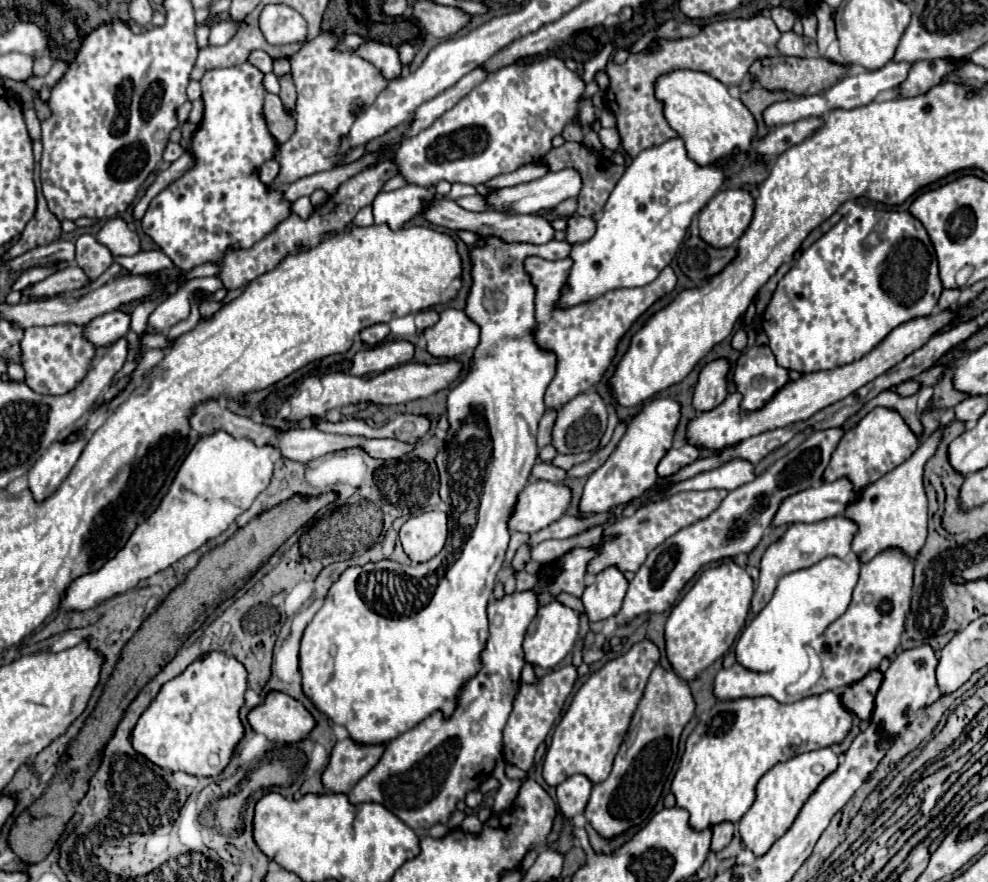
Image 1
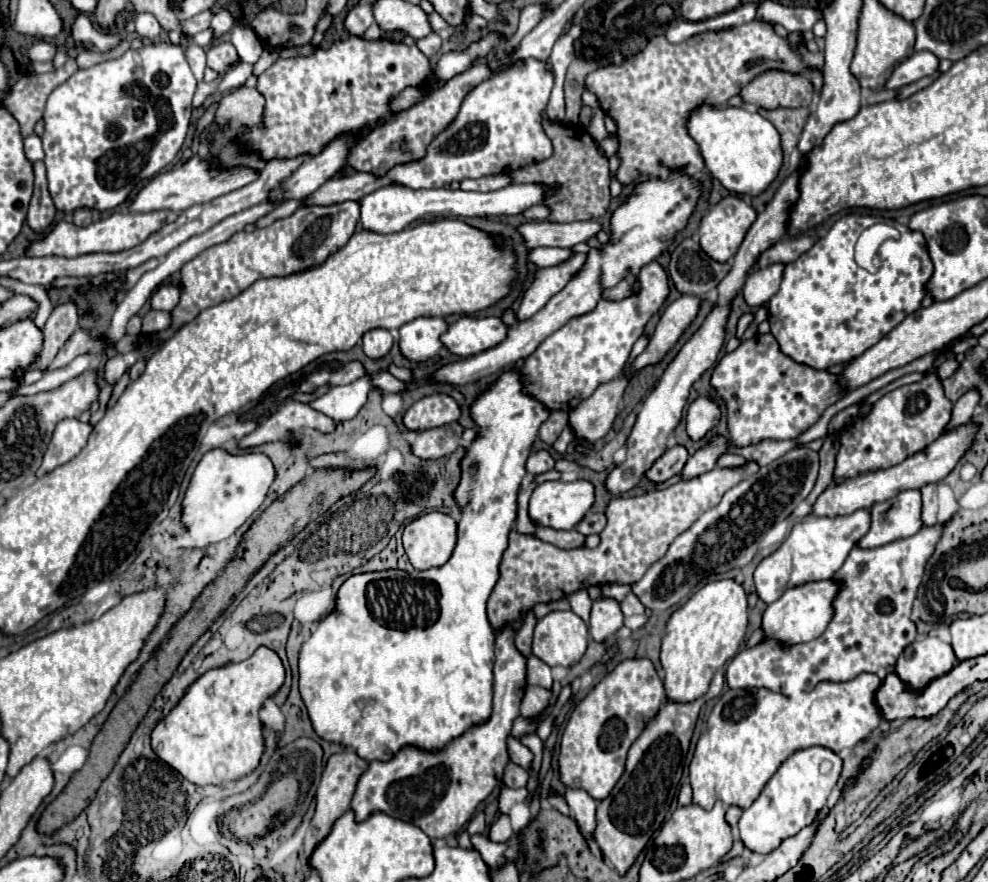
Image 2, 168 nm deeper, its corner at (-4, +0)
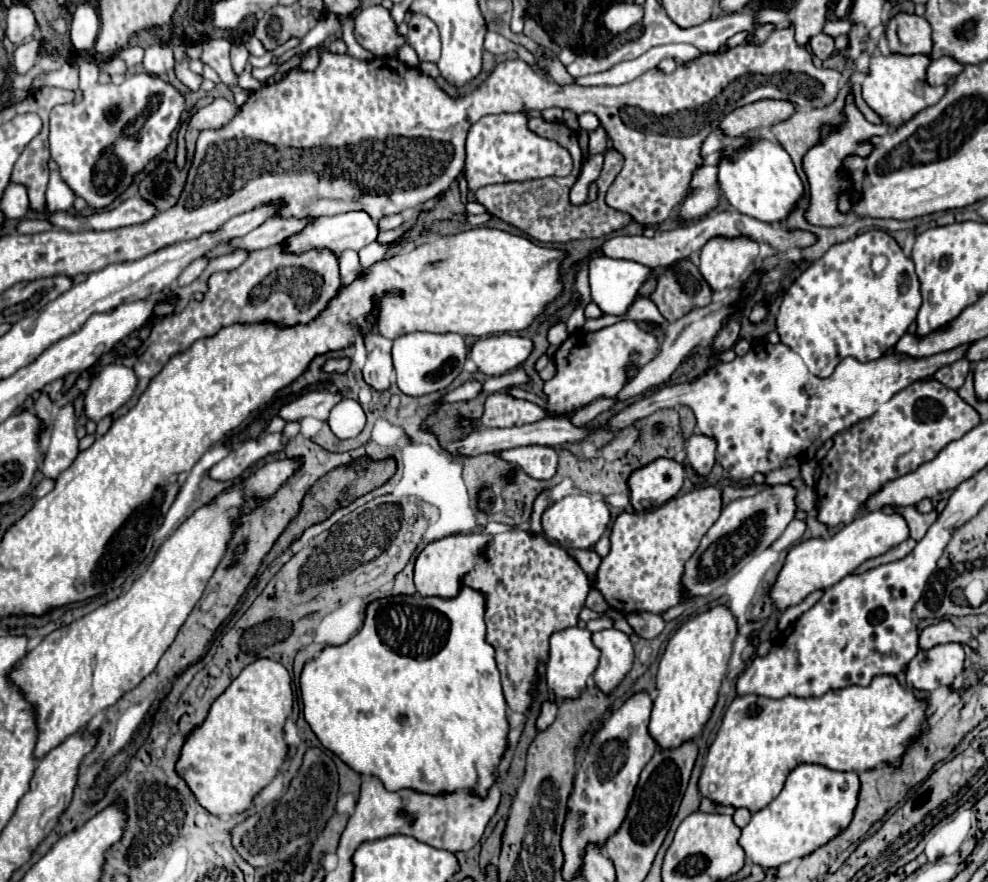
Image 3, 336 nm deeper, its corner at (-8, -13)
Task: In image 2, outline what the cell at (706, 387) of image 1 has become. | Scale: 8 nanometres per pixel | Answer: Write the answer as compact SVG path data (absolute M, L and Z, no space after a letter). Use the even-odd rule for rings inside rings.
M698 397L686 415L686 433L692 441L704 439L720 421L720 409L710 397Z

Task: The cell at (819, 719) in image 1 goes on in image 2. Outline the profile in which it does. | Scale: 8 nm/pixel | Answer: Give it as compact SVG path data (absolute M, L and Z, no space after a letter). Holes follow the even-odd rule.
M862 673L856 679L844 683L820 681L812 691L806 691L800 697L786 697L782 693L774 693L764 687L728 689L724 695L720 695L718 703L714 705L706 729L694 749L694 759L690 763L690 783L694 789L692 801L704 809L712 809L716 801L748 809L756 801L764 785L770 781L770 777L776 773L780 763L786 761L798 749L820 745L834 753L840 753L842 749L850 749L850 739L852 747L864 741L866 735L878 729L878 725L884 721L884 717L880 717L880 707L876 705L876 689L880 685L882 679L878 675Z

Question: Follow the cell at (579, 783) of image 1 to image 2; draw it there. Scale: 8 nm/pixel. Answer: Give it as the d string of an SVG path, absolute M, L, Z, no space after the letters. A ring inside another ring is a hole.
M572 789L566 793L566 801L572 809L572 817L578 827L586 833L594 833L596 829L596 801L582 789Z

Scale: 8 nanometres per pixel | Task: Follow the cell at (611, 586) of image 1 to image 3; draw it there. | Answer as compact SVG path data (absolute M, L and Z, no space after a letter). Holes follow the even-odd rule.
M616 628L594 632L592 642L602 652L600 664L594 672L594 682L596 686L600 686L600 690L610 694L622 682L622 678L632 666L634 660L632 642L624 632Z

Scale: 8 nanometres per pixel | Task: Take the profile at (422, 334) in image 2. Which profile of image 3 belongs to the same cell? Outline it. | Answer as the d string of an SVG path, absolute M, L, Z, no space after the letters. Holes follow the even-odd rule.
M412 332L394 340L392 360L398 388L408 396L424 396L446 388L460 372L466 360L466 344L460 334L428 334Z

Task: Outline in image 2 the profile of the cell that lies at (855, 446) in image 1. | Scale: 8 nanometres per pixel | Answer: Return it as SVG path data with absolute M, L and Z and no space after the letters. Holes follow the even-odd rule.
M934 371L916 383L898 387L882 395L872 405L866 417L856 419L850 427L838 433L840 449L836 453L834 483L842 483L844 479L856 477L866 471L892 467L914 455L916 451L922 451L946 429L952 415L952 407L954 405L950 399L946 399L942 391L942 381Z

